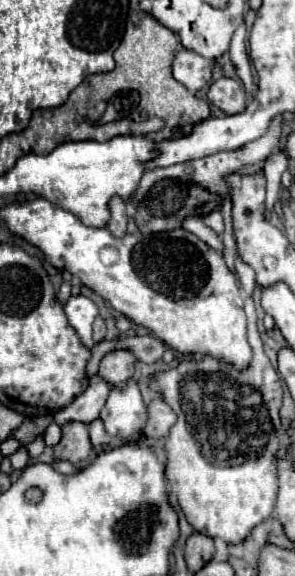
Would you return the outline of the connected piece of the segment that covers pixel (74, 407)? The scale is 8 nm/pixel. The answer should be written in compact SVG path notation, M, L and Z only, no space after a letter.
M93 375L89 379L87 389L71 405L67 405L65 409L61 409L53 415L55 423L59 423L59 425L63 425L67 421L91 423L93 419L99 417L99 411L105 405L109 391L111 391L111 385L101 375Z

